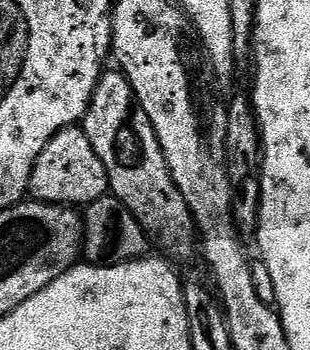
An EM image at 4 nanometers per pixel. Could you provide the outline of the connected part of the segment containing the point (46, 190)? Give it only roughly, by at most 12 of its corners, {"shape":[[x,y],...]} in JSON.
{"shape":[[81,128],[62,130],[34,162],[37,201],[85,208],[109,189]]}

